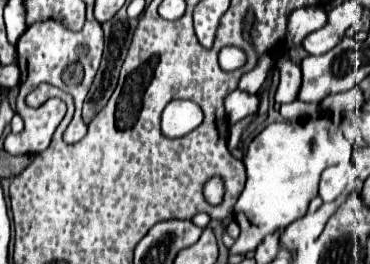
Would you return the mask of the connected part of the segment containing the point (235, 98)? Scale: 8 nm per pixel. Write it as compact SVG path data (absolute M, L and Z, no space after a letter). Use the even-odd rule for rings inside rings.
M233 90L231 94L225 96L223 106L225 106L229 122L235 124L235 122L241 122L247 116L257 114L257 110L259 110L259 98L255 94Z

